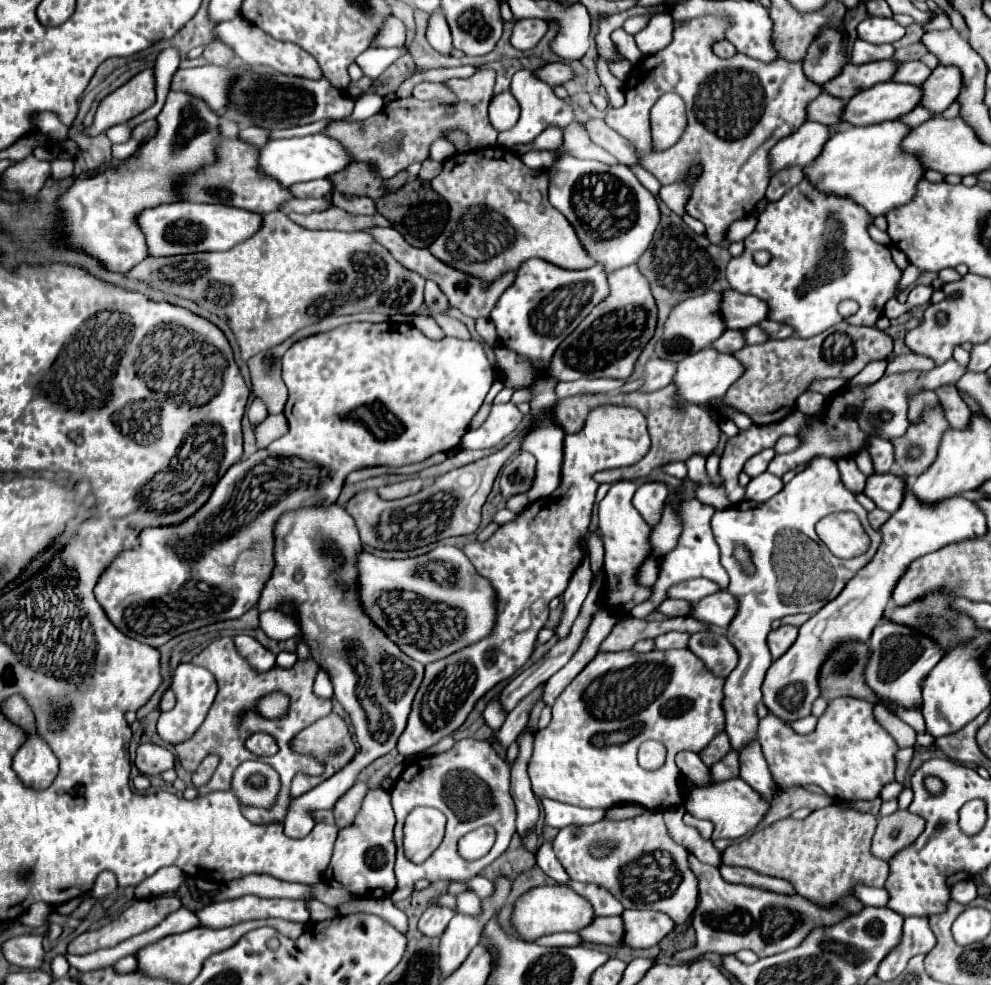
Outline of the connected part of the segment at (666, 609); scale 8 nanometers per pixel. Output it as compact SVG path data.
M665 599L657 611L667 615L667 617L679 617L679 615L689 615L689 607L691 603L689 601L681 601L681 599Z

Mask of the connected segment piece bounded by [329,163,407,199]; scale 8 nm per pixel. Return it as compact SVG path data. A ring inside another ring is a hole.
M351 163L329 179L333 183L333 189L343 195L365 195L371 199L379 199L385 193L391 193L391 189L397 191L399 187L403 187L407 181L407 173L401 171L393 177L393 181L383 181L367 163Z

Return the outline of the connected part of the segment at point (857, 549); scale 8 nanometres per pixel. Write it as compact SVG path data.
M833 513L817 525L817 535L829 551L841 559L857 557L869 549L869 537L863 531L855 513Z

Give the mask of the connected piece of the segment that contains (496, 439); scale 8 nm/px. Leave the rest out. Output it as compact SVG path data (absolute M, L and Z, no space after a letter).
M513 403L493 405L485 422L476 430L470 429L463 436L461 449L481 451L502 445L510 434L521 425L521 413Z

